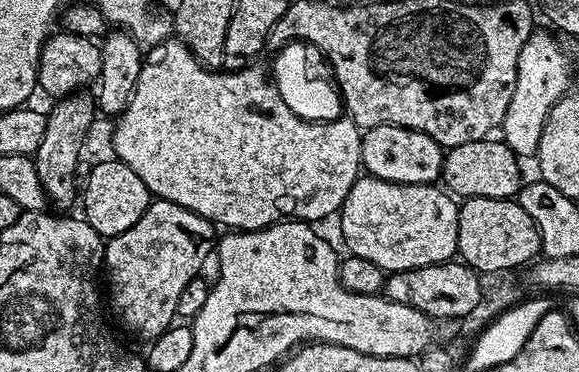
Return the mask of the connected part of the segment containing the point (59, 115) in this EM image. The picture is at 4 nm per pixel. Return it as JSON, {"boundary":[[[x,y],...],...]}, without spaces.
{"boundary":[[[87,92],[72,93],[59,98],[52,110],[46,113],[46,131],[38,151],[34,154],[38,179],[44,188],[47,204],[56,211],[68,211],[78,201],[78,178],[76,168],[82,159],[84,140],[92,129],[92,120],[98,117],[98,106]]]}

